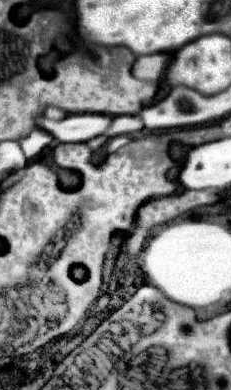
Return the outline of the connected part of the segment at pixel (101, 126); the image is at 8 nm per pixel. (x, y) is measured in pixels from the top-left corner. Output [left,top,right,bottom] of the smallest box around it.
[39,113,113,143]

